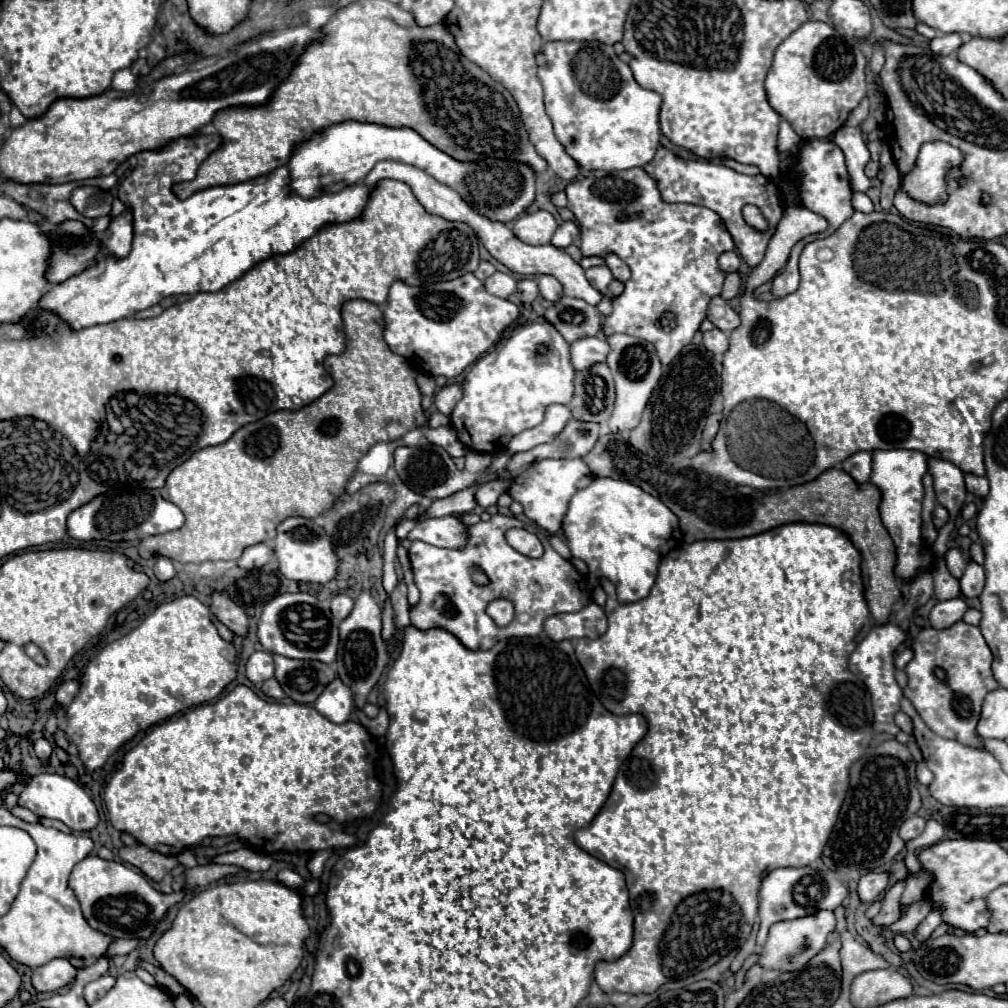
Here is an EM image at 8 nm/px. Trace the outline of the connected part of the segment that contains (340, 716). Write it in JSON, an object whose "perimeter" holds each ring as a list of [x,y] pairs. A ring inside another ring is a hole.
{"perimeter":[[[339,679],[331,681],[327,689],[319,695],[319,699],[313,703],[313,707],[323,713],[329,721],[343,723],[351,719],[353,713],[353,693],[347,685],[343,685]]]}

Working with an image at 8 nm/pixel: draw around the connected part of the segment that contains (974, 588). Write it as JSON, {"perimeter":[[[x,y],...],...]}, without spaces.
{"perimeter":[[[969,561],[959,583],[961,583],[961,593],[965,597],[979,597],[979,593],[983,591],[983,585],[985,585],[983,567],[977,565],[975,561]]]}

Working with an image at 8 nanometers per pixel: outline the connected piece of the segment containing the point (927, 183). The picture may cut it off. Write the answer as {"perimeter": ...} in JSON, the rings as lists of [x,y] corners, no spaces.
{"perimeter":[[[925,143],[919,151],[915,169],[903,179],[905,191],[913,199],[919,199],[925,203],[935,203],[937,199],[945,199],[945,173],[949,167],[961,165],[961,161],[963,161],[963,153],[959,149],[955,149],[953,145],[949,145],[949,143]]]}

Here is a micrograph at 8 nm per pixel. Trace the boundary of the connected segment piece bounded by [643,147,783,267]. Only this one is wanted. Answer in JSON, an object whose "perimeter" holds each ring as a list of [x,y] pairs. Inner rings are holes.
{"perimeter":[[[659,147],[655,159],[649,165],[645,165],[643,169],[659,183],[659,191],[661,191],[663,201],[667,201],[667,203],[695,203],[695,205],[703,205],[703,207],[709,207],[715,213],[719,213],[723,223],[727,225],[727,231],[731,233],[731,237],[735,241],[739,255],[743,257],[743,261],[749,267],[755,267],[763,261],[767,243],[773,237],[779,219],[783,217],[781,193],[769,177],[763,177],[761,173],[759,175],[743,175],[743,173],[737,173],[737,171],[721,165],[718,160],[698,159],[697,161],[690,159],[689,161],[689,159],[682,159],[673,155],[671,151],[667,151],[665,147]],[[747,203],[759,207],[763,217],[767,217],[765,231],[757,231],[755,227],[745,223],[741,209]]]}

